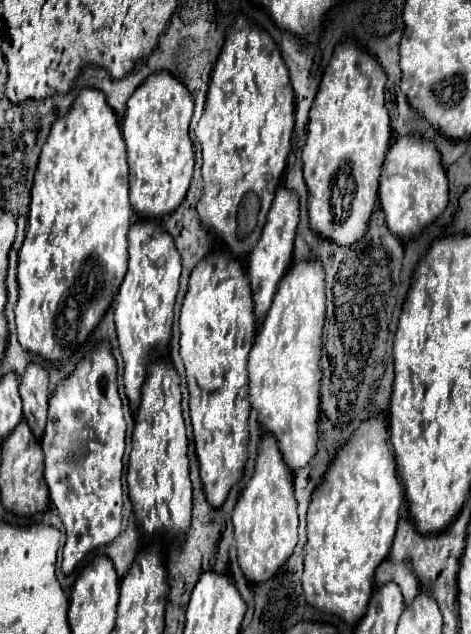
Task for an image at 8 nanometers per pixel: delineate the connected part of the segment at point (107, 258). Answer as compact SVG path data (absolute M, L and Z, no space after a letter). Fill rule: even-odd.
M82 88L68 110L68 114L52 126L52 132L42 148L40 162L36 168L36 178L32 186L32 202L30 202L30 216L28 216L28 228L26 228L26 238L20 248L20 260L18 260L18 284L20 284L20 298L16 304L16 330L18 330L18 342L24 346L28 352L34 352L46 360L52 362L62 362L66 360L76 348L90 336L90 332L98 326L100 318L108 310L114 294L118 292L126 266L128 266L128 228L130 228L130 216L132 216L132 206L128 200L128 162L126 162L126 146L120 134L120 124L114 114L114 110L108 106L106 96L96 90L96 88Z

